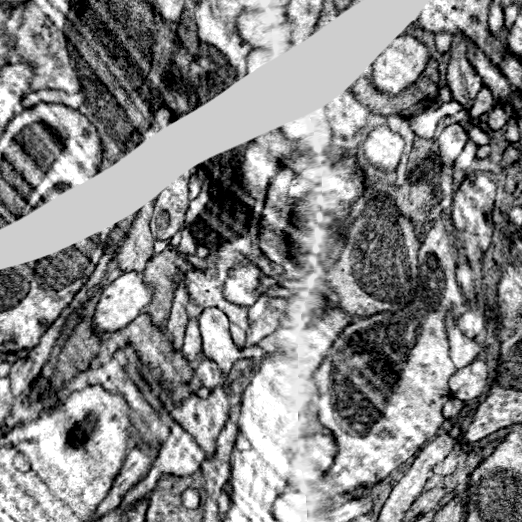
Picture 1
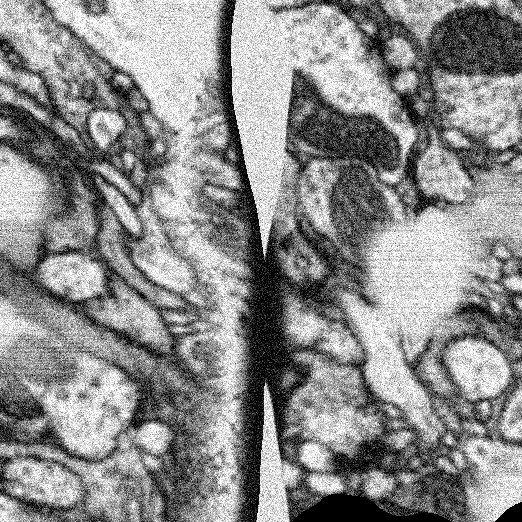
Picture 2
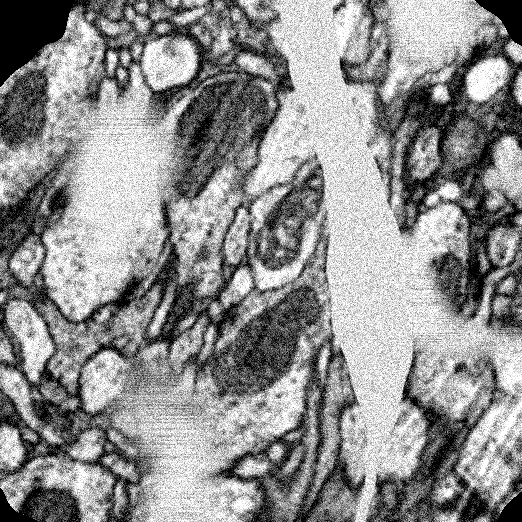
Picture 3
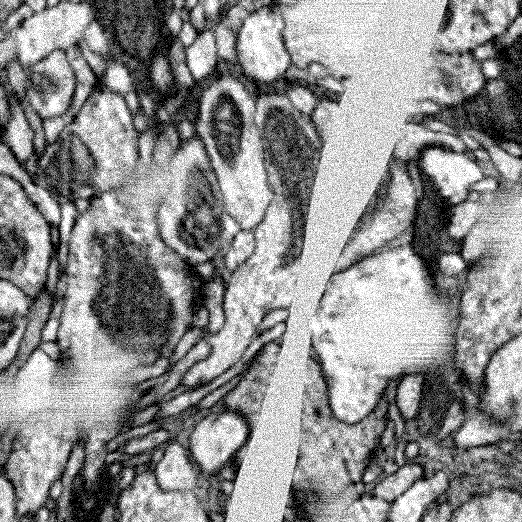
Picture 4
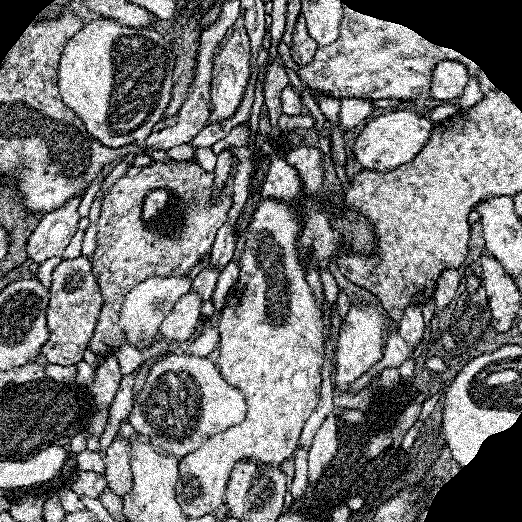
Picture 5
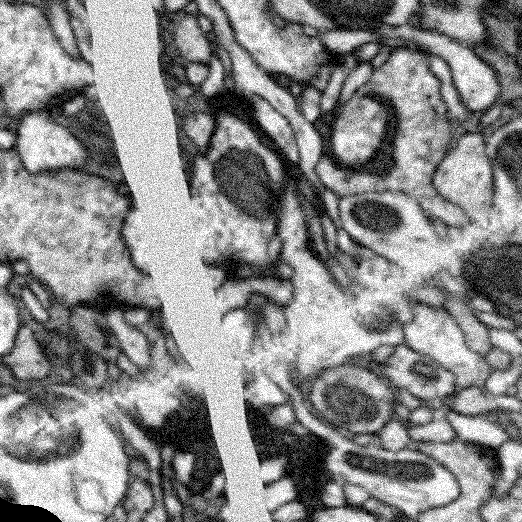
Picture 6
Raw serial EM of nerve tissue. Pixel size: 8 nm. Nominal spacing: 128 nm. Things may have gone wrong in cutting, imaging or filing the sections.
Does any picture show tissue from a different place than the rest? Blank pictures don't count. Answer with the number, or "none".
none

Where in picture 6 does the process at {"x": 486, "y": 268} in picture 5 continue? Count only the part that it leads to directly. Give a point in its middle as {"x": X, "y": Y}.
{"x": 27, "y": 361}

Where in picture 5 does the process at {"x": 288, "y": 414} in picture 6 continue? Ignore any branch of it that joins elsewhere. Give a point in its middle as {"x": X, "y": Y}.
{"x": 326, "y": 404}

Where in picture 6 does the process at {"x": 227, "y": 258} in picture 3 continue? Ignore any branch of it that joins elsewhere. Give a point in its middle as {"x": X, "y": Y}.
{"x": 374, "y": 271}

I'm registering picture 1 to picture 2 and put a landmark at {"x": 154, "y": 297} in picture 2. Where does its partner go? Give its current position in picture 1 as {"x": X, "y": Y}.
{"x": 155, "y": 272}

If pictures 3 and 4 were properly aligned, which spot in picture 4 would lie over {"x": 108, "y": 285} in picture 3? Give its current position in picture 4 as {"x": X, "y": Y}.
{"x": 323, "y": 363}

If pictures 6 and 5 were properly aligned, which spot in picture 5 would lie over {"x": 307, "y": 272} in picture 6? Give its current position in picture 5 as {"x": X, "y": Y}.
{"x": 256, "y": 311}

